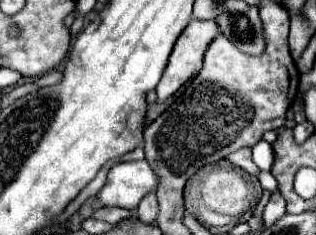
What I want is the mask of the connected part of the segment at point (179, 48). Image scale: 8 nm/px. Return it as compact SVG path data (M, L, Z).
M192 19L186 25L186 31L174 43L168 65L160 83L156 85L156 103L166 101L172 93L176 93L194 73L202 69L202 55L214 35L218 35L218 25L214 21L198 21Z

